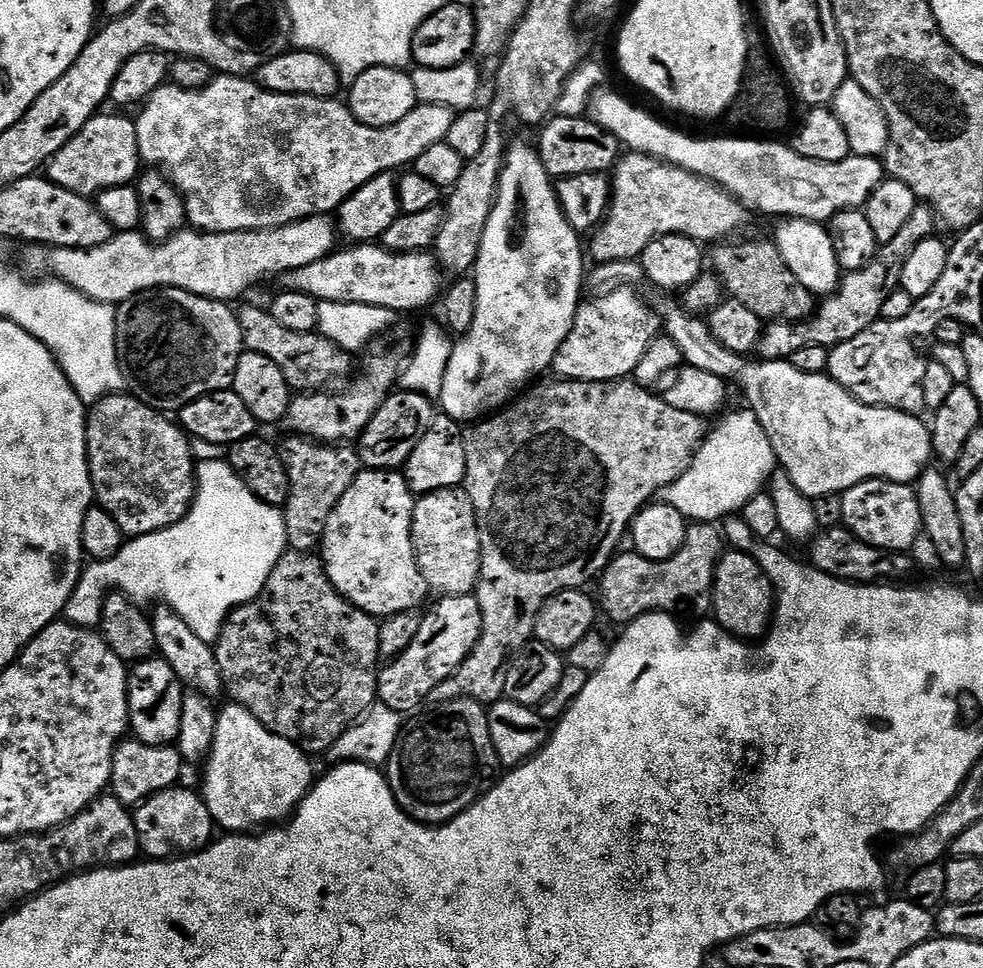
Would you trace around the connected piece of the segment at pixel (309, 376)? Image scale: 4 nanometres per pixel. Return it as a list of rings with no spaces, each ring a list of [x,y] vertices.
[[[260,308],[239,309],[238,319],[244,339],[244,347],[254,354],[262,354],[262,358],[270,358],[278,370],[282,370],[282,378],[286,378],[289,389],[296,394],[307,394],[322,390],[322,382],[326,378],[336,382],[336,372],[340,368],[343,376],[347,377],[353,371],[354,360],[339,344],[327,340],[319,331],[306,334],[294,334],[294,330],[286,330],[279,322],[274,322],[271,311]]]

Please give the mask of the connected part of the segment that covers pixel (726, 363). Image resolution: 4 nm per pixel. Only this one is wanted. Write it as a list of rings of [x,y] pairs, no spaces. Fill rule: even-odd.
[[[679,311],[665,314],[663,331],[680,351],[681,361],[689,368],[706,370],[706,374],[719,376],[725,382],[740,380],[740,388],[748,399],[747,407],[766,432],[777,465],[788,475],[790,482],[798,486],[803,496],[815,498],[843,494],[867,480],[912,484],[919,480],[921,472],[933,459],[932,433],[929,425],[919,420],[919,415],[863,404],[827,374],[802,374],[802,370],[792,365],[791,359],[761,359],[760,364],[744,364],[748,363],[745,357],[726,350],[712,337],[707,319],[693,318],[685,311]]]

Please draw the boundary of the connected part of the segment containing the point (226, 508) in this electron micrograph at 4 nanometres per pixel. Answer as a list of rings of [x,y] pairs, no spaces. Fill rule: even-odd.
[[[202,460],[195,465],[195,469],[196,497],[192,499],[187,516],[166,530],[129,539],[120,547],[118,554],[114,554],[114,558],[91,561],[81,571],[64,607],[62,616],[67,623],[95,629],[100,622],[105,596],[110,592],[121,592],[141,606],[163,602],[177,612],[182,622],[186,622],[186,626],[190,626],[190,630],[194,630],[202,642],[215,645],[232,611],[249,604],[263,590],[274,566],[288,548],[283,511],[257,498],[224,460]]]

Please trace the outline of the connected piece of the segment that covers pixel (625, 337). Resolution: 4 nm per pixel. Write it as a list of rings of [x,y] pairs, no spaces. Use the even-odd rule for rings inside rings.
[[[616,286],[605,291],[608,292],[605,296],[581,303],[572,318],[570,334],[566,334],[566,342],[562,342],[551,366],[559,379],[606,382],[622,380],[635,373],[654,336],[652,320],[636,291],[632,286]]]

